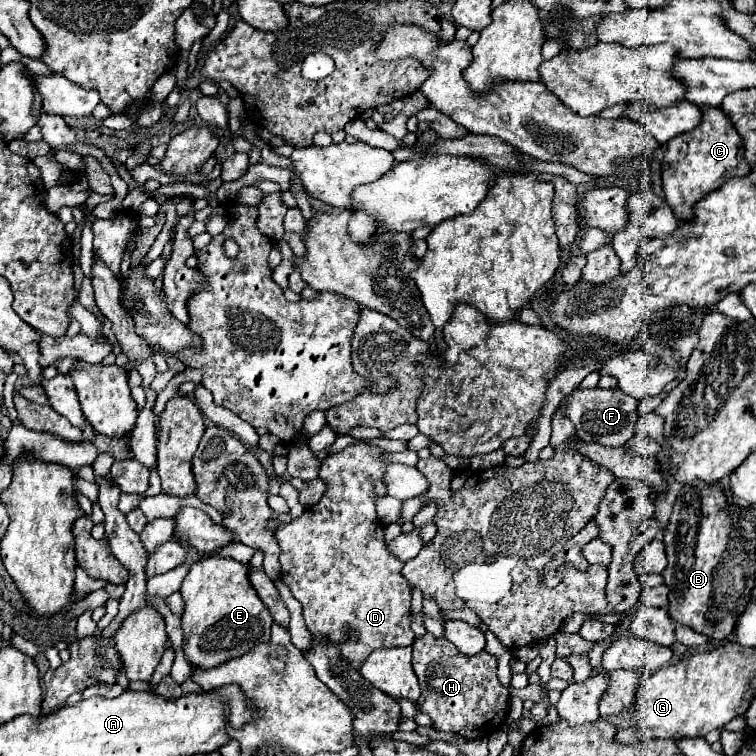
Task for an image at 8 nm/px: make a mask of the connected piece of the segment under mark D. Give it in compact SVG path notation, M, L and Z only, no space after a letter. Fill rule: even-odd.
M365 440L343 448L339 454L329 454L319 470L319 478L327 484L323 498L311 508L305 508L299 518L275 530L281 548L281 580L301 602L309 632L315 638L321 636L337 642L343 658L351 660L355 668L377 648L411 646L415 640L411 630L411 588L401 576L403 562L391 556L381 530L377 530L381 520L375 508L375 482L381 480L389 466L389 462L381 458L383 454L385 450Z

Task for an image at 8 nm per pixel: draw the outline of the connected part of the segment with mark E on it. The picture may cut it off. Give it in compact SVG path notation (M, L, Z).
M215 556L197 560L185 576L179 592L185 602L185 612L181 616L185 632L185 658L193 668L209 670L239 658L245 652L251 652L259 642L269 640L273 618L253 590L245 564L233 558Z

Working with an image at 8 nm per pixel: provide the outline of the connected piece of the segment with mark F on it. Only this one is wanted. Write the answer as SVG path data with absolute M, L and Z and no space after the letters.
M577 388L571 392L571 396L567 400L565 414L573 420L577 436L581 440L597 442L603 446L623 446L625 442L629 442L635 434L635 422L639 418L637 400L633 396L621 392L619 388L613 388L613 390Z

